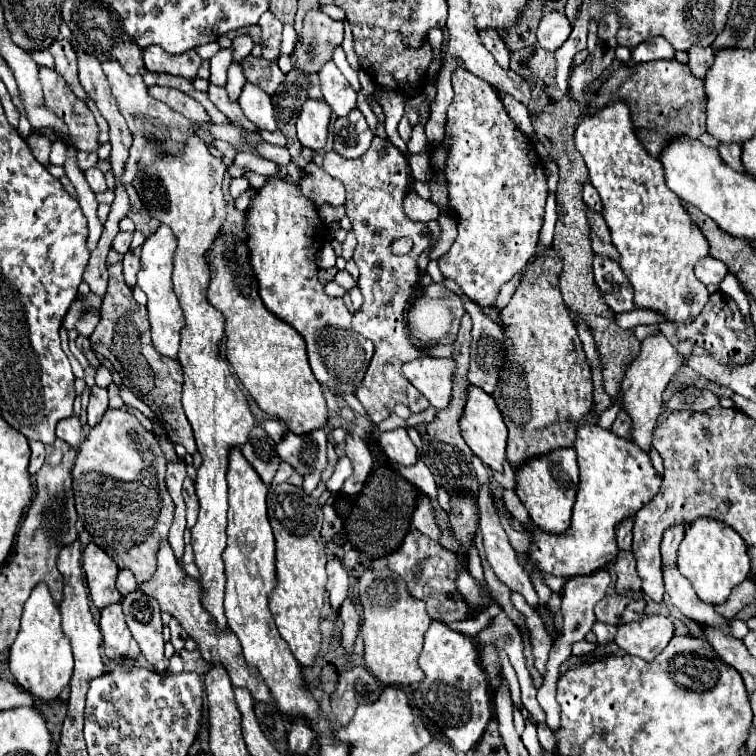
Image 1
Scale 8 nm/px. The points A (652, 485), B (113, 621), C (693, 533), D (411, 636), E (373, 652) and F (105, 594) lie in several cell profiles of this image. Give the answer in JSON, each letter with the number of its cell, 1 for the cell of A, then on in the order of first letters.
{"A":1,"B":2,"C":3,"D":4,"E":4,"F":5}

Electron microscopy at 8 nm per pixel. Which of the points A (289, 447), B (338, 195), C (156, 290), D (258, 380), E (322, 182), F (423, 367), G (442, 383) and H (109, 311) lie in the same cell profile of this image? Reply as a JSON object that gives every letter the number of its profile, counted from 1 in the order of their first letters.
{"A":1,"B":2,"C":3,"D":4,"E":2,"F":5,"G":5,"H":6}

